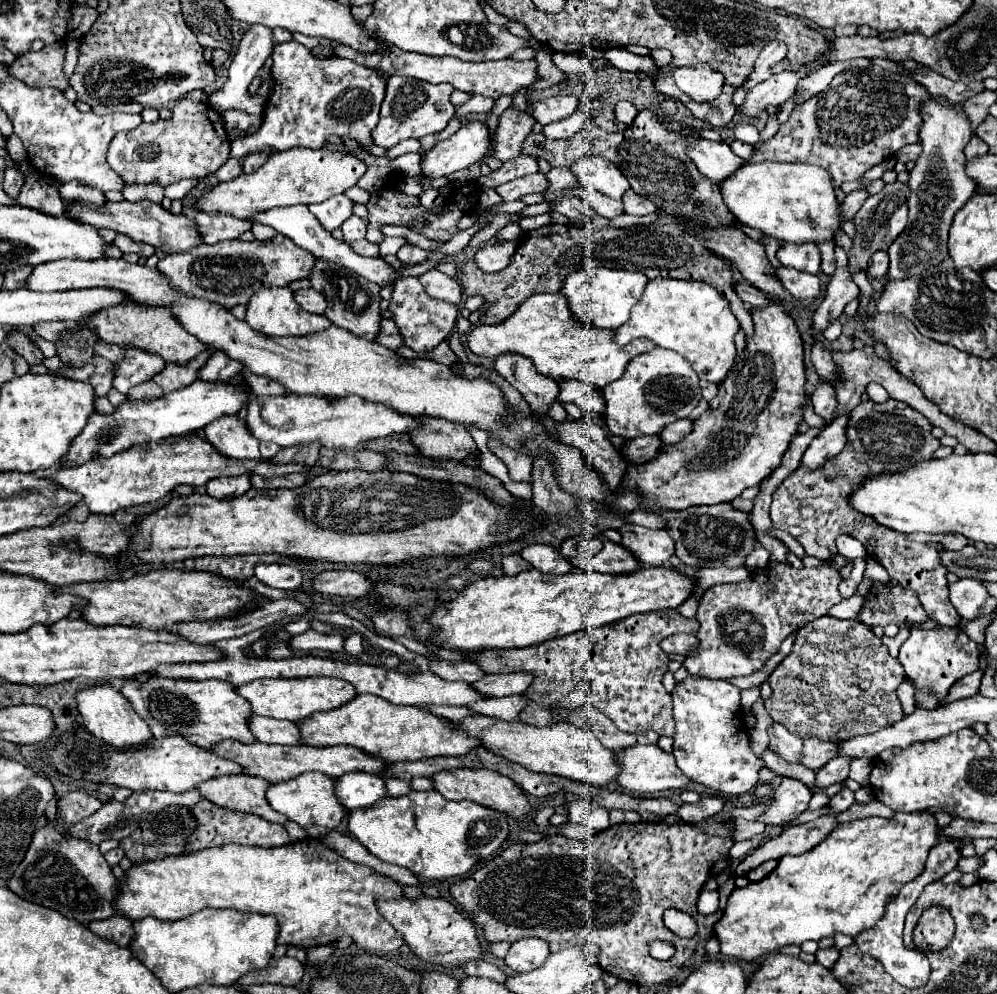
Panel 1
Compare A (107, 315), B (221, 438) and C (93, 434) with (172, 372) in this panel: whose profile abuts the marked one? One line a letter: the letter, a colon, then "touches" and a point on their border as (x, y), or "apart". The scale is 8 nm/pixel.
A: touches (188, 360)
B: apart
C: touches (181, 387)

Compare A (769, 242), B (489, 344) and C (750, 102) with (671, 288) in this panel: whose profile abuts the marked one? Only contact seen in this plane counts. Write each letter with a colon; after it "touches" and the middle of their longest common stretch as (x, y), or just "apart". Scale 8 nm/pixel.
A: apart
B: touches (632, 340)
C: apart

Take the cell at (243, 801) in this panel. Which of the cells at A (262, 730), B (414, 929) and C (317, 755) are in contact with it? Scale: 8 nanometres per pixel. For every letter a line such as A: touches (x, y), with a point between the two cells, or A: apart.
A: apart
B: apart
C: touches (256, 776)

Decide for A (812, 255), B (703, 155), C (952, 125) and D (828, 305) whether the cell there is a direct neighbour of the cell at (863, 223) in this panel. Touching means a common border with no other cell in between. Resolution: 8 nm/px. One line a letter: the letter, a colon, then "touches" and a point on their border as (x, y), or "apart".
A: apart
B: apart
C: touches (907, 217)
D: touches (847, 263)

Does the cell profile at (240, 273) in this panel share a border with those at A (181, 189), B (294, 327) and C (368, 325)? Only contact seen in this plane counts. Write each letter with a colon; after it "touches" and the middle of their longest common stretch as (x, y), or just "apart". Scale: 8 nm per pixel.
A: apart
B: touches (264, 287)
C: touches (312, 268)

